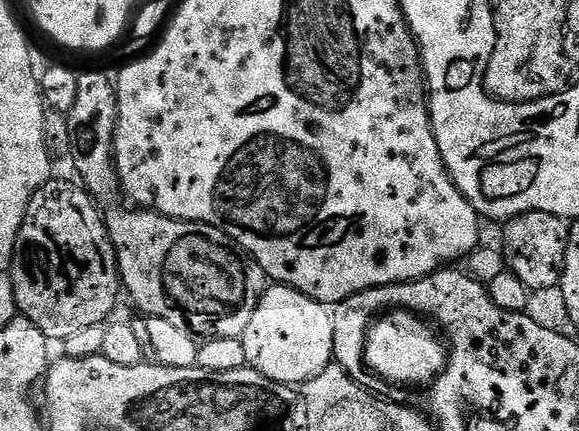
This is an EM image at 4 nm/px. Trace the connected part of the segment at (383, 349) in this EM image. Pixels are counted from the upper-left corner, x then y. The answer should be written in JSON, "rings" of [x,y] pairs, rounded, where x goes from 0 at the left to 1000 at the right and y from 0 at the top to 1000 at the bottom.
{"rings":[[[675,722],[651,738],[632,777],[634,849],[641,865],[661,875],[675,896],[736,893],[743,882],[744,891],[762,875],[772,826],[772,803],[751,756],[706,722]]]}

